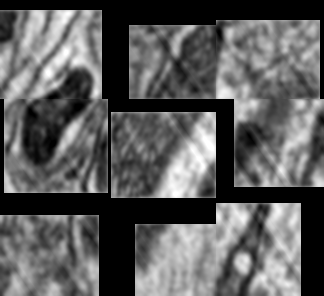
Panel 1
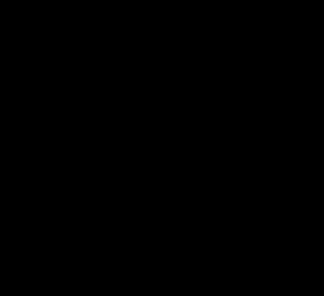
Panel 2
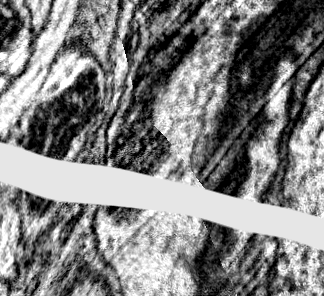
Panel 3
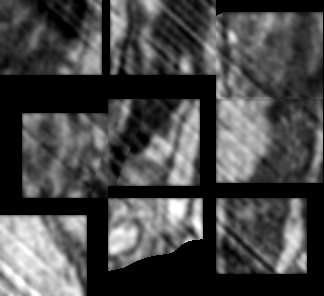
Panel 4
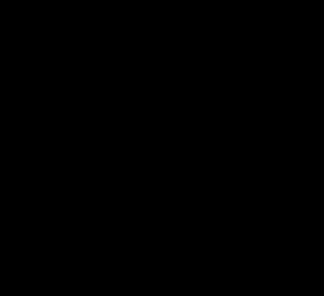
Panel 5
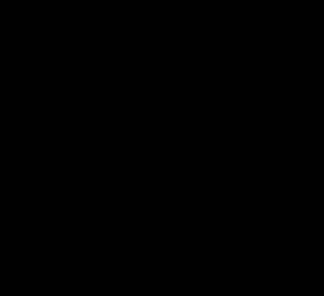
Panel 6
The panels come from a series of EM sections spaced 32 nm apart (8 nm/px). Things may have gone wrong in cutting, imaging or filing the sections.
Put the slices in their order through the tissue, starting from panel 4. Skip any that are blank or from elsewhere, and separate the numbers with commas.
4, 3, 1

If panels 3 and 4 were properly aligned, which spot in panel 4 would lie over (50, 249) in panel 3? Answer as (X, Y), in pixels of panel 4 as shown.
(59, 178)

